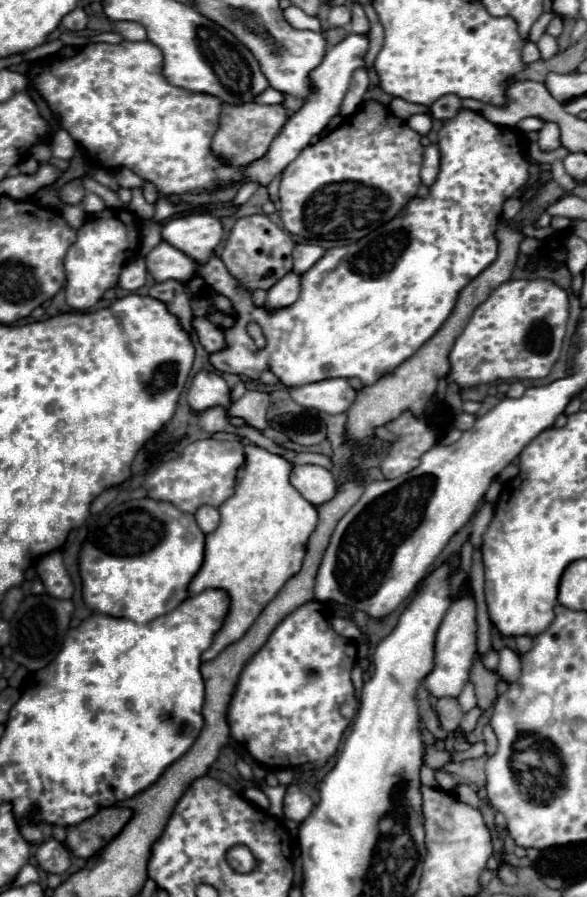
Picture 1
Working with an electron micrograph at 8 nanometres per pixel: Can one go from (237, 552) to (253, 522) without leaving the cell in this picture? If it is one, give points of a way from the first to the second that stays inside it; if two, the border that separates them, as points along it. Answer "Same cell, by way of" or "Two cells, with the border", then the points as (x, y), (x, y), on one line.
Same cell, by way of (245, 539)

